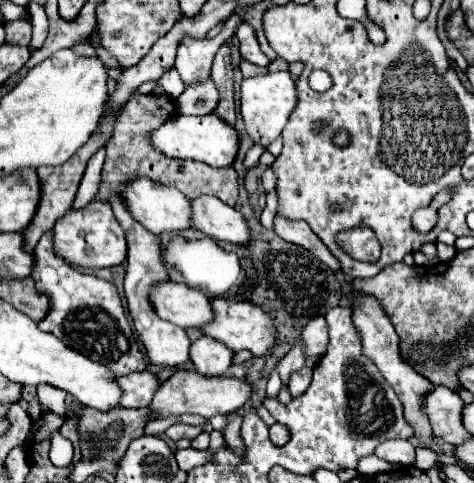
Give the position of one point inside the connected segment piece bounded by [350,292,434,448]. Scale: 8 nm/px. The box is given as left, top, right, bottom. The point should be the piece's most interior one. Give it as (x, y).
(381, 344)

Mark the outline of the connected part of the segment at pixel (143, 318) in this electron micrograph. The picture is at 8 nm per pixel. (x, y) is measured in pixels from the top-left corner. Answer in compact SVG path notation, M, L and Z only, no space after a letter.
M112 194L108 198L116 220L120 222L120 226L126 232L126 240L128 240L128 268L126 268L126 278L124 278L124 290L126 290L126 300L128 300L128 310L130 316L134 320L134 328L148 352L148 360L152 364L158 366L182 366L188 360L188 350L190 350L190 338L184 330L180 330L176 324L170 324L162 318L158 318L156 310L152 310L150 304L150 290L152 286L166 282L168 280L168 270L164 266L162 260L162 244L160 238L154 236L152 232L148 232L142 224L138 224L132 214L126 208L126 202L120 194Z

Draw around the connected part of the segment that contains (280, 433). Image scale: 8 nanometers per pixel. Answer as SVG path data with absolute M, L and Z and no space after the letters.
M276 422L274 426L270 426L270 440L272 440L276 446L284 446L284 444L290 440L290 432L284 430L284 426Z

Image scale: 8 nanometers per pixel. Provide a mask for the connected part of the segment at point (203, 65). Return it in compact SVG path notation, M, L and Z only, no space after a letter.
M230 16L226 20L226 24L222 26L220 34L212 40L194 40L194 38L182 38L178 52L176 52L176 64L174 68L180 72L180 78L186 86L190 86L192 82L204 80L210 76L210 68L212 68L212 60L216 50L234 36L236 28L242 24L244 20L240 16Z

